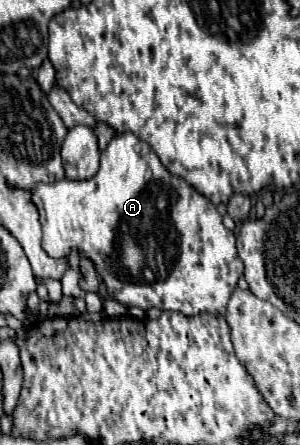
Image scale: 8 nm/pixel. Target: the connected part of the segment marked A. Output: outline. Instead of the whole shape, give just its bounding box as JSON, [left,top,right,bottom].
[30,132,242,316]

